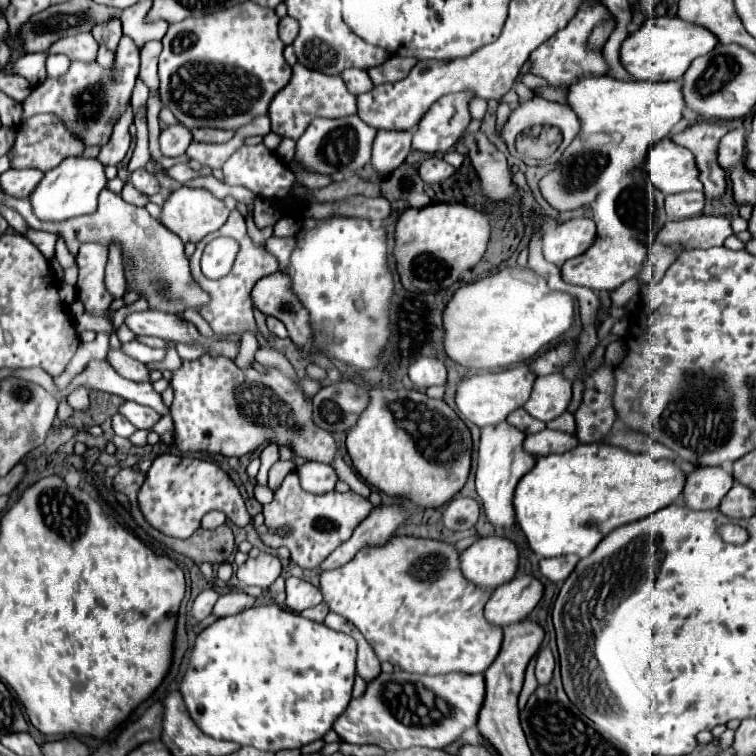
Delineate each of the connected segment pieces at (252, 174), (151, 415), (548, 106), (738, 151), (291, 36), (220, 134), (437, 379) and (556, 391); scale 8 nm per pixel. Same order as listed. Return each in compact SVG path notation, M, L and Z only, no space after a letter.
M257 144L257 146L241 146L225 164L223 164L223 180L229 186L245 186L251 192L255 192L257 196L269 198L269 200L279 200L287 194L291 194L293 184L295 184L295 174L283 166L283 162L265 146L265 144Z
M125 402L119 406L119 414L125 416L135 428L151 428L161 416L147 408L147 406L141 406L141 404L135 404L135 402Z
M535 96L533 100L521 102L509 116L501 138L505 140L509 152L515 156L515 140L519 134L523 134L527 128L537 124L551 124L557 126L563 134L563 142L559 144L559 158L565 152L565 148L571 144L571 140L579 134L579 118L573 114L573 110L567 104L547 102L541 96Z
M735 128L735 130L725 134L725 138L719 144L719 164L723 168L729 168L743 158L745 136L747 136L745 128Z
M285 16L279 22L279 38L283 40L283 44L291 44L295 40L297 32L299 32L299 24L295 20L291 20L289 16Z
M195 128L193 138L199 142L227 142L235 136L235 130L219 130L219 128Z
M419 356L415 364L409 368L409 378L417 388L429 388L429 386L443 386L447 380L447 370L445 364L437 358L431 356Z
M549 374L549 376L539 376L535 380L531 396L523 408L533 418L549 422L567 410L569 400L571 400L571 382L567 382L559 374Z

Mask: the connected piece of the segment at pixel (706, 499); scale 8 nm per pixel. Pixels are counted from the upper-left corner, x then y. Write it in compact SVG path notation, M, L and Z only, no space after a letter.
M697 466L691 474L687 474L683 500L693 510L717 508L721 498L729 492L731 486L733 486L733 476L721 466L711 466L711 468Z

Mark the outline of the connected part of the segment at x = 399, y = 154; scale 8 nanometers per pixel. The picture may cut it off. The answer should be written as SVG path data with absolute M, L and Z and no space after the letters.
M379 130L373 142L371 166L379 176L387 176L405 162L409 152L411 152L411 132Z

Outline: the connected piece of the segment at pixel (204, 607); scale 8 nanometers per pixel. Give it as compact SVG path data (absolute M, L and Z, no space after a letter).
M205 590L205 592L201 592L201 594L195 598L193 608L191 608L193 618L195 618L197 622L201 622L203 618L207 618L207 616L211 614L213 604L217 602L217 598L219 598L219 594L217 594L215 590Z

